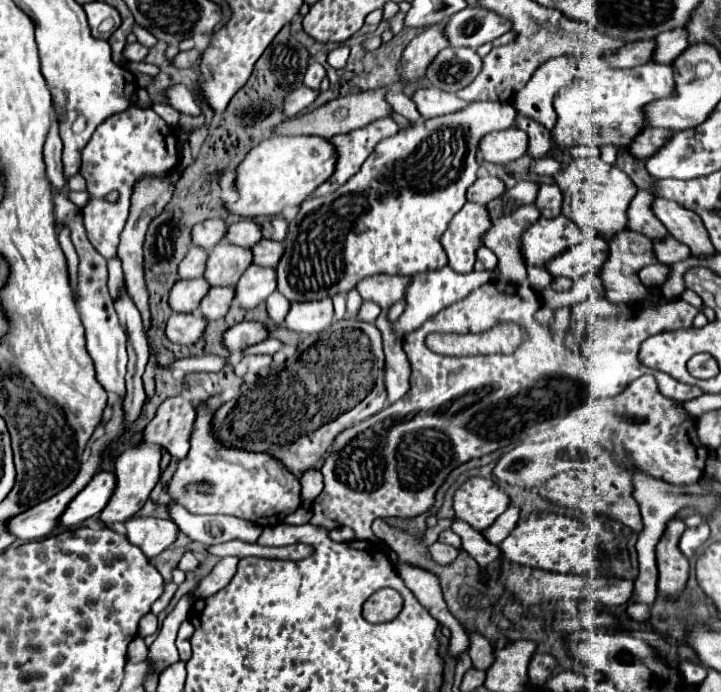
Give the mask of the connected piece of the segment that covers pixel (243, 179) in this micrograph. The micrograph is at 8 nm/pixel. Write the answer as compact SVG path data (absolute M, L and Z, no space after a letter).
M272 136L250 150L250 156L236 170L236 188L240 200L226 204L232 214L278 216L286 206L302 204L320 184L324 184L336 168L338 152L334 144L320 136Z

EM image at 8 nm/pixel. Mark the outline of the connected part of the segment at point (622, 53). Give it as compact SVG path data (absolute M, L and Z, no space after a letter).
M642 40L642 42L632 42L628 46L624 46L622 50L610 54L606 58L606 64L612 68L632 68L632 66L640 66L652 60L652 52L654 52L654 40Z

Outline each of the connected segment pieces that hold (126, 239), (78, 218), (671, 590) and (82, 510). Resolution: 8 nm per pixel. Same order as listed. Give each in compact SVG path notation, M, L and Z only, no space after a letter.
M180 168L170 172L170 176L166 176L164 180L140 180L134 186L134 194L132 194L132 206L130 206L130 216L126 220L126 226L120 234L120 246L118 246L118 258L122 262L122 270L124 270L124 282L126 282L126 290L128 296L132 298L132 302L136 304L136 308L140 310L142 316L142 324L144 324L144 332L148 332L150 328L150 306L148 306L148 290L146 290L146 280L144 280L144 234L148 230L148 224L164 210L164 206L170 202L172 196L172 182L176 182L180 176Z
M64 192L54 196L54 214L58 222L64 222L70 232L72 232L72 242L74 248L78 252L80 258L80 266L78 266L78 312L82 318L82 326L86 330L86 350L94 360L96 366L96 380L102 384L102 388L108 394L114 396L126 396L126 332L118 322L118 316L114 312L114 302L110 300L108 288L106 288L106 260L102 260L102 256L98 256L98 252L94 252L92 244L86 240L86 232L84 232L84 224L82 224L82 212L66 198Z
M668 520L662 538L656 544L658 566L658 590L662 594L678 596L688 580L688 558L680 552L678 540L686 530L684 520Z
M98 472L86 484L86 488L70 502L70 506L58 518L58 528L80 526L84 520L98 516L114 490L114 472Z

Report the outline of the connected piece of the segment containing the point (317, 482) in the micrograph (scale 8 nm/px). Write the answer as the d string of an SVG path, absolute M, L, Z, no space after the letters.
M310 470L310 472L306 472L306 476L302 476L300 484L302 484L302 506L304 506L304 508L310 508L312 502L314 502L314 498L316 498L316 496L322 492L322 488L324 488L320 470Z

